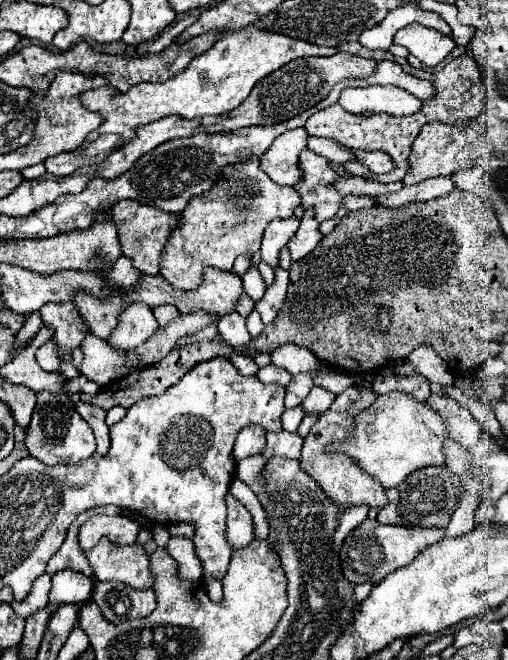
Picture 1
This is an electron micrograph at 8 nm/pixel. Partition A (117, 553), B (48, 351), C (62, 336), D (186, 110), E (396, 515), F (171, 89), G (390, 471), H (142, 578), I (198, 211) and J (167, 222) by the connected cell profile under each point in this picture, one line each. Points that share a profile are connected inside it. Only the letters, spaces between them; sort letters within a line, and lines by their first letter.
A H
B
C
D F
E
G
I
J

